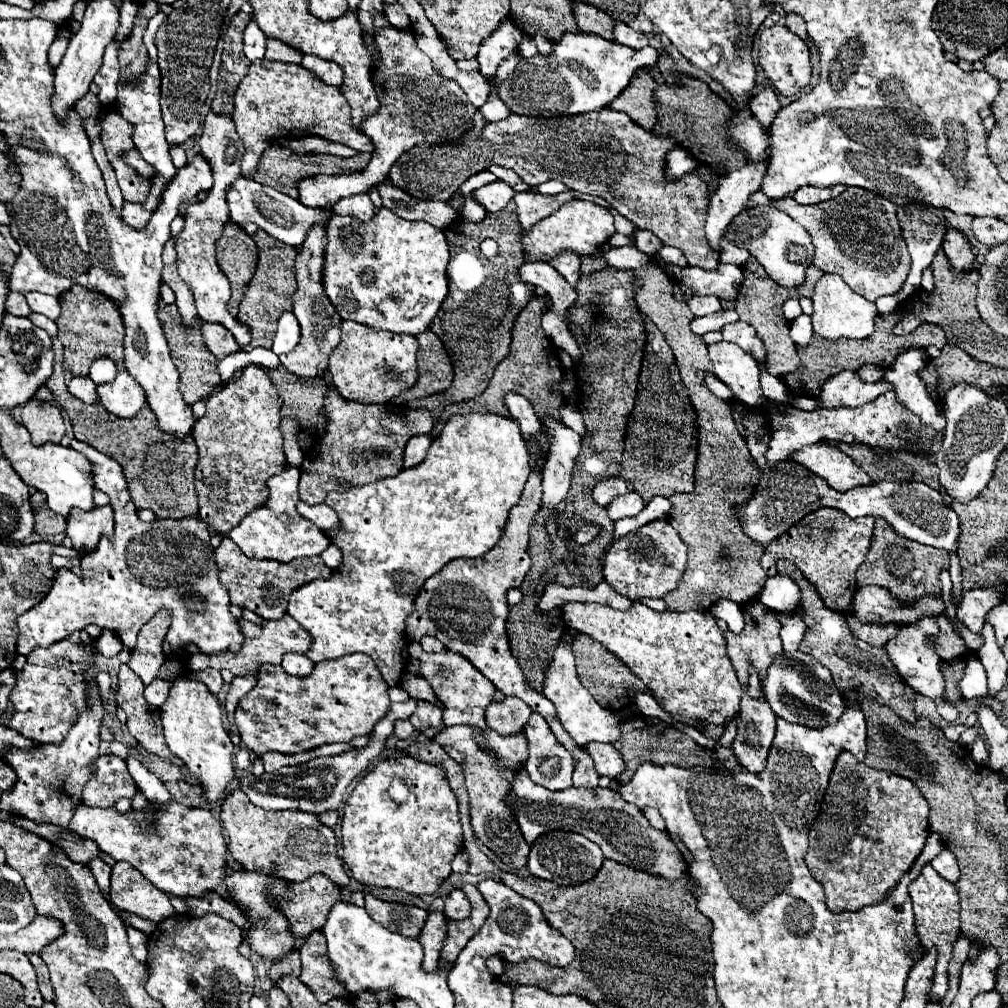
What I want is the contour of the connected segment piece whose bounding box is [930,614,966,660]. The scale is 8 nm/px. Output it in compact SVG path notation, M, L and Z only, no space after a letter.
M940 614L936 620L938 620L938 634L930 640L932 646L934 646L934 650L936 650L936 654L938 654L942 660L952 660L952 658L956 658L956 656L962 656L962 652L966 650L966 644L964 644L964 640L954 632L952 622L950 622L944 614Z

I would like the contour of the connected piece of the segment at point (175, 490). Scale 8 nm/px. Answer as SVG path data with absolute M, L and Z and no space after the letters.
M52 338L54 350L54 374L46 380L56 402L62 410L70 416L74 438L88 442L98 452L114 458L128 482L130 496L136 508L148 508L156 514L158 520L162 518L196 518L198 516L198 494L194 488L194 470L198 450L194 444L194 436L188 434L186 438L176 438L174 434L162 432L158 428L158 420L152 414L152 408L144 406L140 414L132 420L124 420L118 416L110 416L104 406L100 404L84 404L82 400L74 398L64 382L64 350L58 338Z

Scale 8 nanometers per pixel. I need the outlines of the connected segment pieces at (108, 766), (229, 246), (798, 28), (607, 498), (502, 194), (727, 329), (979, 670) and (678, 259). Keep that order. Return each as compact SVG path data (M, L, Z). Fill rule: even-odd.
M108 754L94 760L94 770L82 788L82 802L86 806L110 808L122 798L132 800L136 792L138 786L126 768L126 762Z
M232 220L226 222L222 238L216 242L216 260L220 270L226 274L232 286L232 296L228 302L228 312L232 316L238 314L238 302L242 300L244 288L250 282L252 274L256 272L258 250L254 240L234 224Z
M784 14L784 24L788 30L792 30L796 36L804 38L804 42L808 42L808 46L812 46L812 40L808 38L808 32L806 32L806 24L804 20L798 16L798 14Z
M614 476L614 478L602 480L602 482L598 482L598 484L594 486L592 498L594 498L594 502L596 502L598 506L608 506L616 496L626 494L626 492L630 492L630 490L634 490L634 488L632 488L632 484L630 484L628 480L624 480L624 478L620 478L620 476Z
M500 180L490 182L472 192L472 200L482 204L486 212L500 212L510 202L512 196L514 196L514 190L510 190L510 186L506 186L506 182L500 182Z
M734 322L734 324L726 324L722 328L724 340L726 342L734 342L738 344L744 352L748 352L756 362L766 362L766 350L764 344L756 338L756 332L750 324L746 322Z
M976 656L968 658L968 668L964 678L960 680L960 690L966 700L984 700L984 696L988 694L986 672Z
M662 246L662 248L660 248L660 252L658 252L658 258L660 258L662 262L666 262L666 264L674 264L674 266L680 266L680 268L688 266L688 262L686 262L684 254L682 254L678 248Z

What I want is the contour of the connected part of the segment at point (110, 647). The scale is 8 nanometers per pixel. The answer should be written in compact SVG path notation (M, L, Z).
M102 630L100 638L96 640L96 650L98 650L100 654L108 656L108 658L118 656L120 650L122 650L122 640L120 640L114 632L110 632L110 630Z

